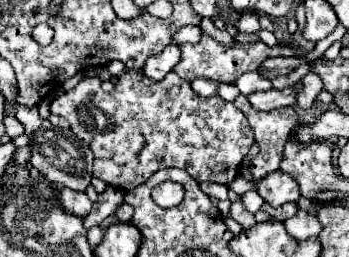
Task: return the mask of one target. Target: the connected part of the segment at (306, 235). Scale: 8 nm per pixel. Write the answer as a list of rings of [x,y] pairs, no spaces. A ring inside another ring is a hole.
[[[302,209],[298,211],[298,215],[286,219],[284,227],[296,241],[306,241],[306,239],[312,239],[312,237],[320,237],[320,233],[322,233],[322,225],[318,223],[318,219],[312,213],[302,211]]]

